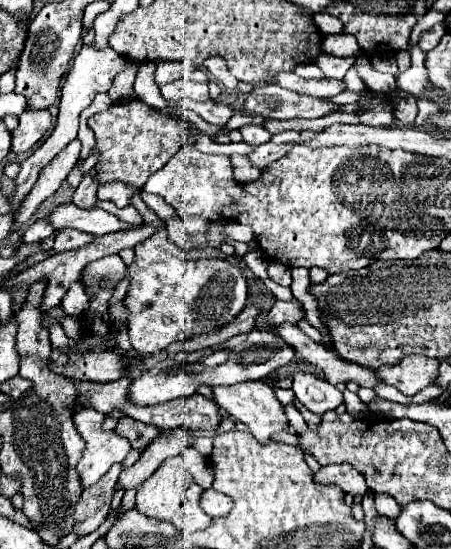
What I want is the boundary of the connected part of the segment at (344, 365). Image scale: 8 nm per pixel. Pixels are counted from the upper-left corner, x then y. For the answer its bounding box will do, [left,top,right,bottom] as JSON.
[273,325,377,387]

